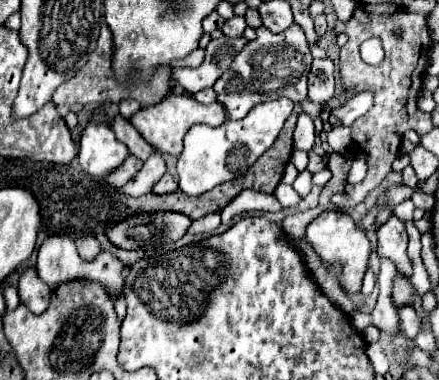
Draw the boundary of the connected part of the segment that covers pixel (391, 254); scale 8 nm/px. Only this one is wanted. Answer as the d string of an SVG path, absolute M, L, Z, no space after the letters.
M395 215L377 231L377 255L395 263L403 277L411 275L411 261L407 257L407 231L405 223Z

